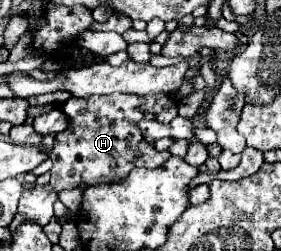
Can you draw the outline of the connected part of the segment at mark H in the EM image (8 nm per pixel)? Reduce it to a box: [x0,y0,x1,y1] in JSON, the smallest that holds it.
[50,93,178,191]

